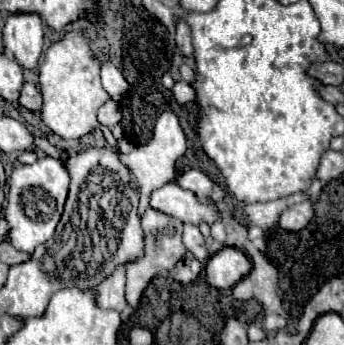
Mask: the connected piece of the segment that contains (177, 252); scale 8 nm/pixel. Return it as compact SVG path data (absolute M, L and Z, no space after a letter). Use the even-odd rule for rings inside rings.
M147 209L147 213L141 217L141 227L143 227L143 233L145 233L145 247L143 247L145 255L139 261L127 263L127 293L125 293L125 299L131 307L139 305L139 299L141 299L145 287L149 285L149 281L155 275L159 275L163 269L173 269L175 263L187 253L185 245L181 241L181 229L183 229L181 221L175 221L173 217L159 213L155 209Z

